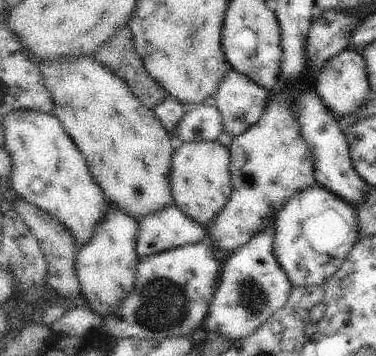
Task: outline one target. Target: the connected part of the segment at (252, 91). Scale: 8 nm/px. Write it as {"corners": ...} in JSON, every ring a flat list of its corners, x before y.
{"corners":[[232,70,225,78,219,92,214,101,224,113,225,131,234,137,248,132,252,126,260,122,272,95,267,88,260,86,255,80,236,70]]}

